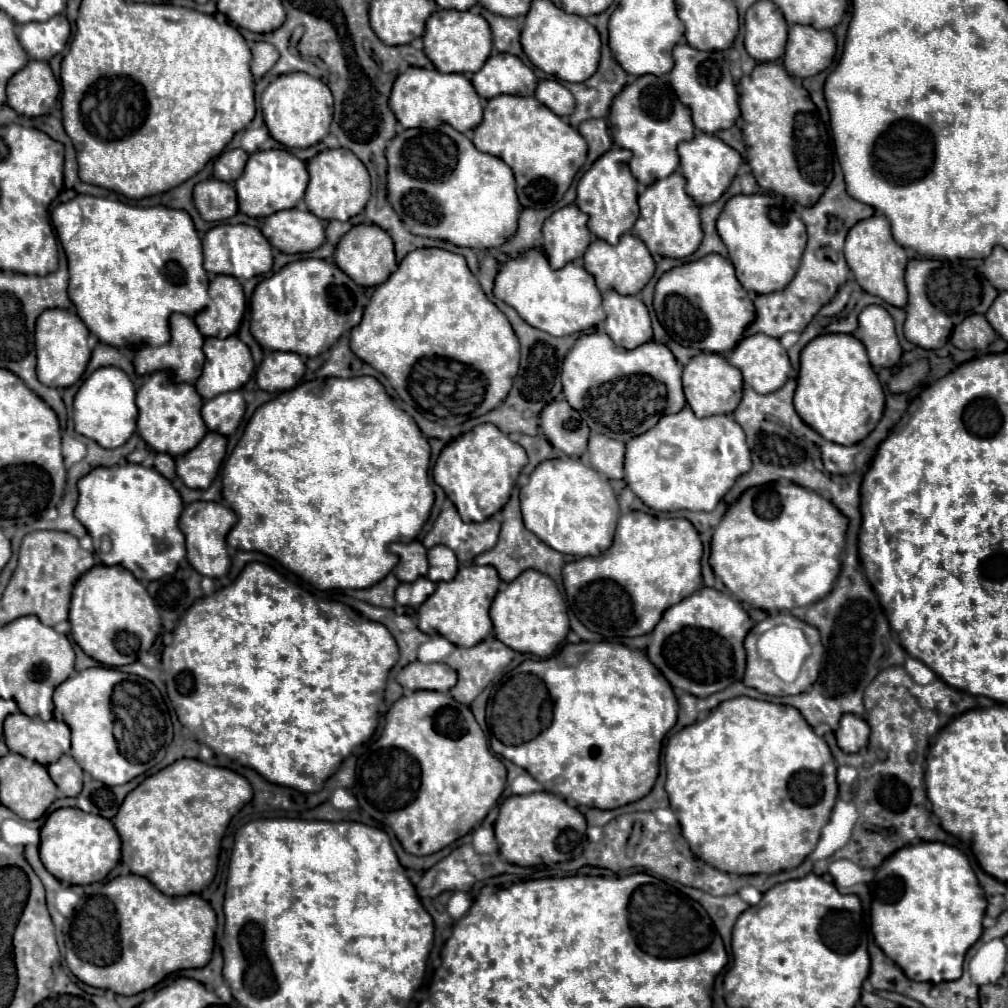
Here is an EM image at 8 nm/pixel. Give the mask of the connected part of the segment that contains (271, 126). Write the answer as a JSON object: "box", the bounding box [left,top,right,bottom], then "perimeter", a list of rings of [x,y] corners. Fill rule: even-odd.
{"box":[261,72,333,148],"perimeter":[[[291,72],[279,76],[265,88],[261,96],[261,108],[271,138],[287,148],[309,148],[329,132],[333,116],[333,96],[327,84],[323,84],[321,80],[305,72]]]}

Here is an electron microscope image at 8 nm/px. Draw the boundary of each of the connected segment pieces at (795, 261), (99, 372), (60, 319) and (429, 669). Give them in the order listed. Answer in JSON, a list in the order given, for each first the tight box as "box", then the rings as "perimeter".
[{"box":[717,194,807,294],"perimeter":[[[737,194],[729,198],[717,218],[717,232],[729,250],[739,282],[749,292],[769,294],[785,288],[799,268],[807,232],[795,210],[771,194]]]},{"box":[73,366,137,448],"perimeter":[[[115,366],[97,368],[75,394],[73,402],[73,420],[75,432],[95,440],[101,448],[119,448],[123,446],[137,426],[137,404],[135,404],[135,386],[133,380]]]},{"box":[35,308,91,388],"perimeter":[[[63,308],[45,310],[35,324],[35,352],[37,352],[37,376],[45,386],[67,388],[75,384],[91,358],[89,330],[81,318]]]},{"box":[397,662,455,692],"perimeter":[[[411,662],[407,664],[399,674],[397,682],[407,690],[437,690],[447,692],[455,686],[455,670],[451,670],[447,664],[423,664],[423,662]]]}]

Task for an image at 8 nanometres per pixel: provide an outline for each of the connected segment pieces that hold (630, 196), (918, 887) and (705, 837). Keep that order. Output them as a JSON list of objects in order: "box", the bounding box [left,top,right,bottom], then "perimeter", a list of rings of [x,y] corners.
[{"box":[575,148,639,244],"perimeter":[[[611,148],[603,156],[599,156],[593,166],[581,176],[577,184],[577,200],[575,204],[589,216],[587,228],[601,240],[609,244],[617,244],[619,236],[629,232],[639,216],[637,206],[637,180],[633,178],[627,162],[631,158],[629,150]]]},{"box":[869,842,987,984],"perimeter":[[[919,842],[903,846],[875,870],[869,890],[873,898],[871,930],[875,942],[909,980],[939,984],[945,980],[957,980],[961,976],[965,952],[983,932],[981,920],[987,906],[987,900],[983,900],[983,890],[979,888],[975,872],[965,854],[943,842]]]},{"box":[665,696,839,874],"perimeter":[[[747,696],[731,698],[721,702],[705,720],[695,722],[675,736],[669,738],[667,748],[665,748],[665,766],[667,766],[667,784],[665,790],[669,794],[671,810],[677,814],[681,826],[682,835],[689,842],[689,848],[693,856],[697,859],[705,860],[709,866],[729,872],[729,874],[775,874],[779,870],[787,868],[797,868],[815,848],[819,840],[819,832],[823,830],[823,824],[831,818],[831,810],[837,802],[839,794],[839,784],[837,784],[837,766],[831,756],[831,750],[823,738],[819,738],[813,728],[805,722],[801,712],[793,706],[781,706],[781,704],[771,704],[765,700],[755,700]]]}]

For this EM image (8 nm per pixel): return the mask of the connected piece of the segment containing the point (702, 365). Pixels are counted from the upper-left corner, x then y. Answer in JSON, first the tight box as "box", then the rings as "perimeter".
{"box":[683,352,743,416],"perimeter":[[[701,352],[689,360],[689,364],[683,368],[683,388],[689,408],[695,412],[695,416],[715,416],[715,414],[731,414],[743,394],[743,380],[741,372],[731,366],[721,354],[713,352]]]}

